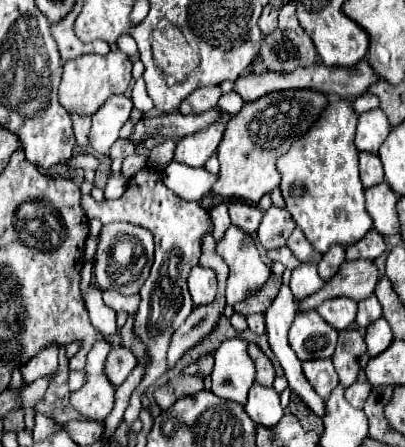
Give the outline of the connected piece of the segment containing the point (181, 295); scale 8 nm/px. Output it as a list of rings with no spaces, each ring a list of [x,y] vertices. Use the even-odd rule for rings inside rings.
[[[150,167],[140,169],[128,181],[128,187],[118,201],[104,201],[104,203],[96,205],[96,201],[92,199],[91,195],[82,195],[80,205],[88,219],[96,217],[102,221],[102,225],[114,223],[114,221],[128,221],[128,223],[146,227],[148,231],[152,231],[154,243],[156,243],[154,265],[152,265],[152,271],[150,271],[146,283],[140,289],[142,303],[136,313],[136,335],[146,343],[146,351],[152,355],[152,367],[148,369],[144,383],[132,393],[130,405],[124,413],[124,421],[130,429],[130,425],[138,417],[140,393],[146,391],[148,385],[152,385],[152,379],[160,377],[166,371],[166,351],[168,351],[170,337],[186,321],[186,317],[190,315],[190,311],[194,307],[188,287],[186,287],[186,279],[188,279],[190,269],[194,265],[198,265],[198,259],[202,253],[202,237],[212,233],[214,225],[212,225],[210,213],[204,207],[200,207],[198,203],[180,201],[164,185],[160,171],[150,169]],[[148,377],[152,377],[152,379],[148,379]]]

